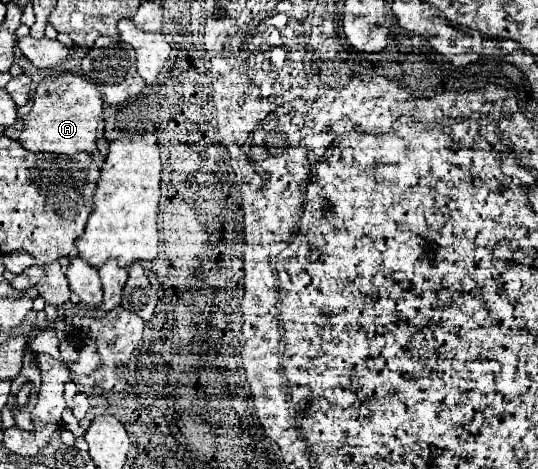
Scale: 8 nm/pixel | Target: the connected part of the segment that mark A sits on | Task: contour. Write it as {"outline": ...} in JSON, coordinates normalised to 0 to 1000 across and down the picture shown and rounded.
{"outline":[[[134,156],[86,164],[63,194],[63,224],[45,249],[45,279],[37,284],[33,301],[59,326],[171,326],[178,318],[178,271],[190,228],[193,215],[186,194],[160,164]]]}

